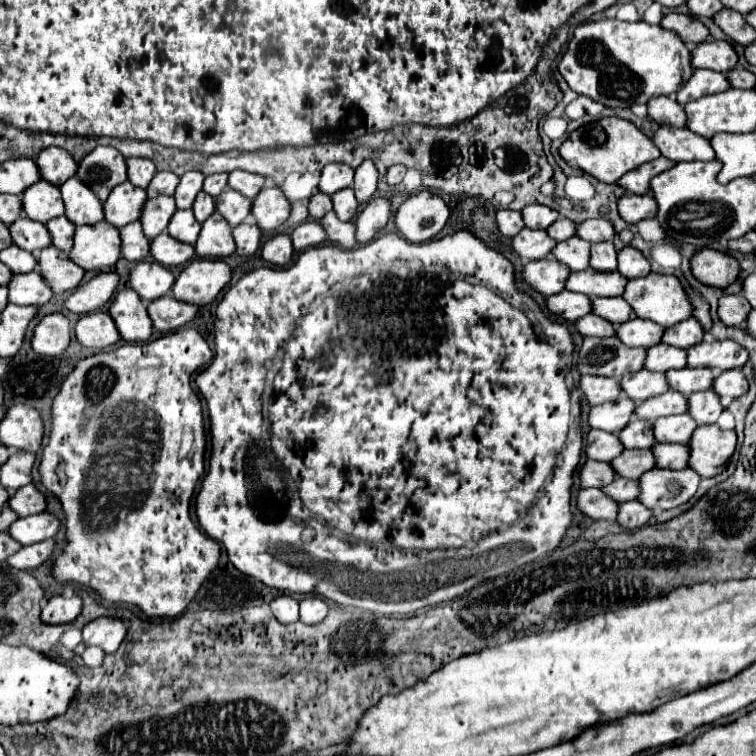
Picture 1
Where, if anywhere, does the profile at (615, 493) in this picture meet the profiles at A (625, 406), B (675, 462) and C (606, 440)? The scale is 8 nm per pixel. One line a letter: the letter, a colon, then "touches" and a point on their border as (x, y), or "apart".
A: apart
B: apart
C: apart

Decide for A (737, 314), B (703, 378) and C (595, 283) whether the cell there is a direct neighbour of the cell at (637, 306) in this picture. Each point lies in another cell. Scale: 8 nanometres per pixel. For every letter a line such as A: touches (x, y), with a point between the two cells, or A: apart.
A: apart
B: apart
C: touches (624, 288)

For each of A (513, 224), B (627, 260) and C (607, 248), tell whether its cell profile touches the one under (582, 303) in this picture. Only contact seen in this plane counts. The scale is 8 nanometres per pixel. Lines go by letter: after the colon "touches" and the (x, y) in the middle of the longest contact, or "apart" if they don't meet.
A: apart
B: apart
C: apart

